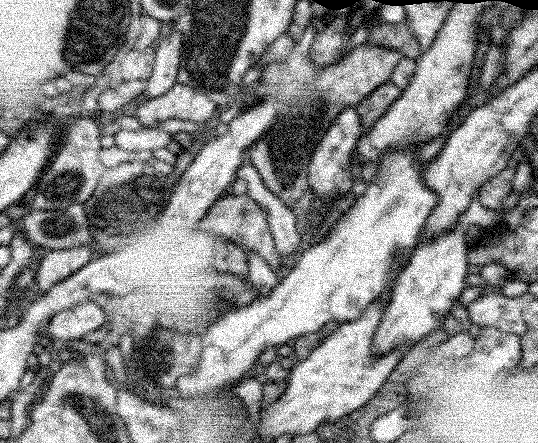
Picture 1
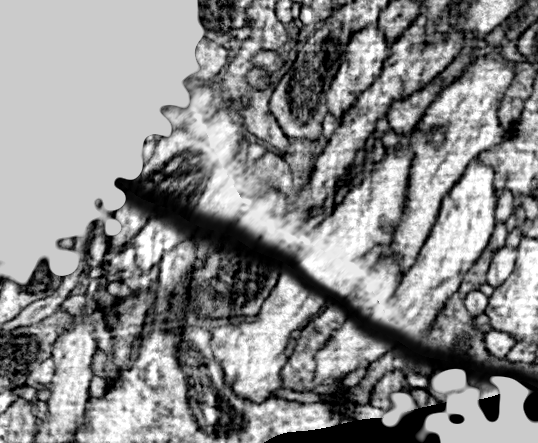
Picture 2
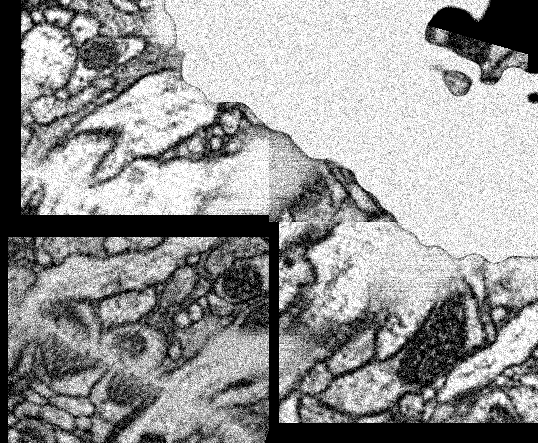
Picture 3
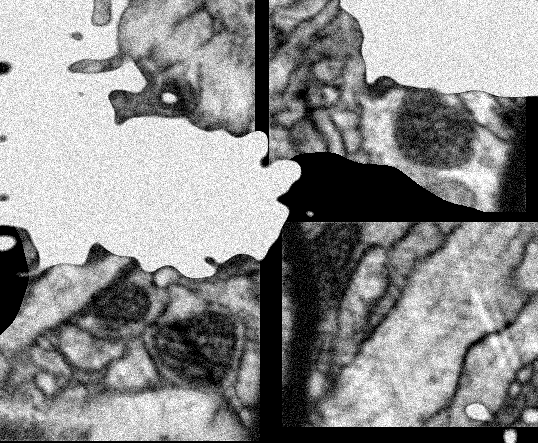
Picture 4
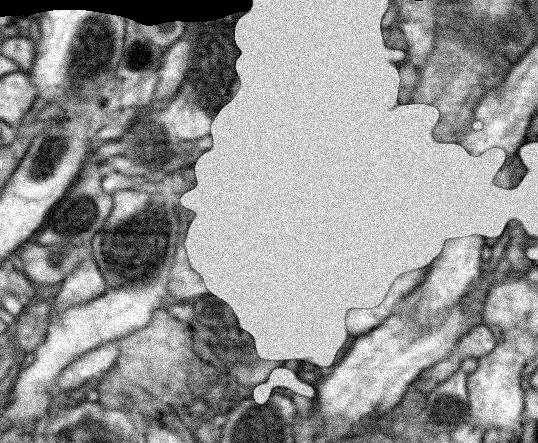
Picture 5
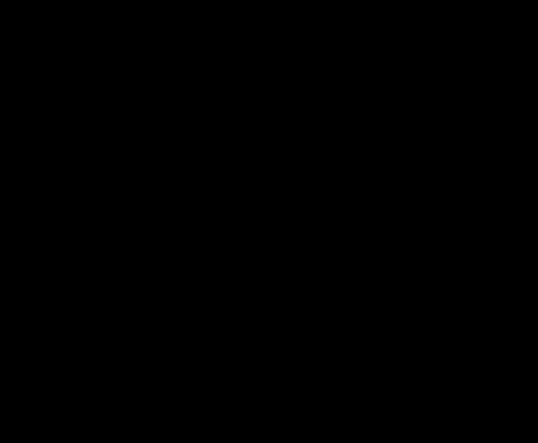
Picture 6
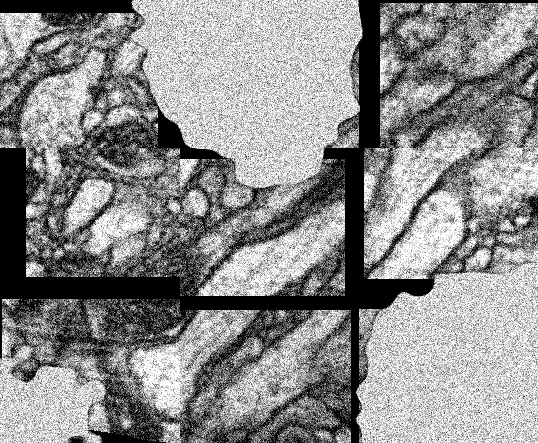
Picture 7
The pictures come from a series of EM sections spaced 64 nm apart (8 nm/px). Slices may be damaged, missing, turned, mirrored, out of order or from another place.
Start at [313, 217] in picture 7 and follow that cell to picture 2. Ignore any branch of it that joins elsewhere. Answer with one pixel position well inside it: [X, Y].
[254, 355]

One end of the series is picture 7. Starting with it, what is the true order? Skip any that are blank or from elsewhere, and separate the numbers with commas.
7, 2, 1, 3, 5, 4

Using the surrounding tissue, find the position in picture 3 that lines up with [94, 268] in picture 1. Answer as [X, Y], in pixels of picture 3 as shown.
[99, 292]

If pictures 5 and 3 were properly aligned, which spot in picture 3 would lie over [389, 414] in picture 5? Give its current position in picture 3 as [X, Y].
[154, 70]

